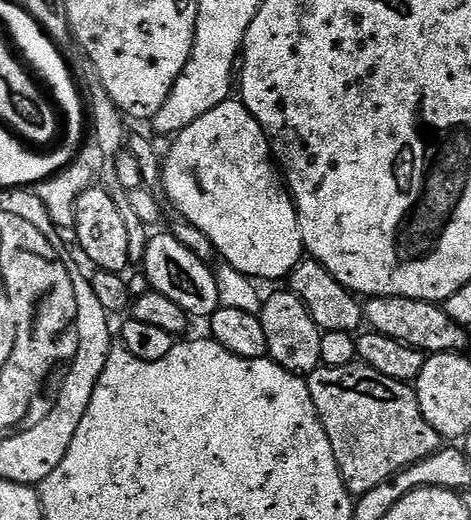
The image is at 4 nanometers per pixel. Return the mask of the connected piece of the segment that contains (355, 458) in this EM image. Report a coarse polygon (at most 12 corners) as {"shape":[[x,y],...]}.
{"shape":[[306,377],[352,497],[439,451],[411,384]]}

